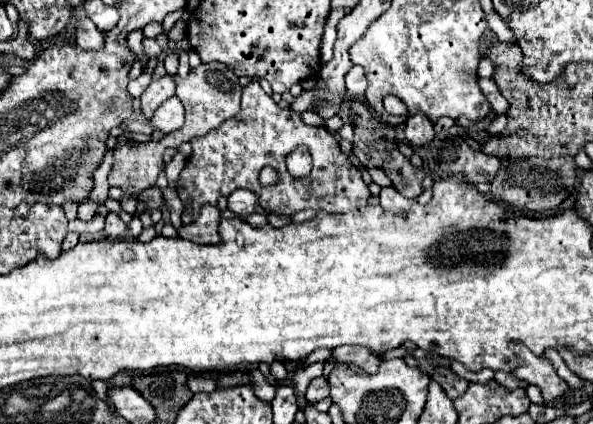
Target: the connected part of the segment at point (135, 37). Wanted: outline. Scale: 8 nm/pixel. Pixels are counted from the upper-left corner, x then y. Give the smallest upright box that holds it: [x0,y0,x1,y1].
[127,30,150,70]

